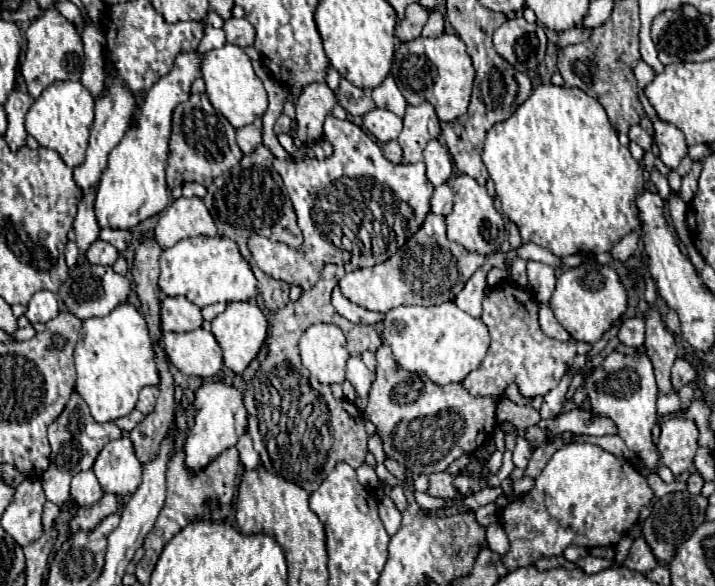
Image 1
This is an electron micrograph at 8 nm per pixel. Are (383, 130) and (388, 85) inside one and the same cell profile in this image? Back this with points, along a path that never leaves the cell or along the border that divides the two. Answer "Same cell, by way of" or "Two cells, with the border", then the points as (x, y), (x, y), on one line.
Two cells, with the border (377, 107), (384, 110), (389, 110), (390, 112), (396, 114), (396, 116), (399, 116), (401, 119), (403, 119)

